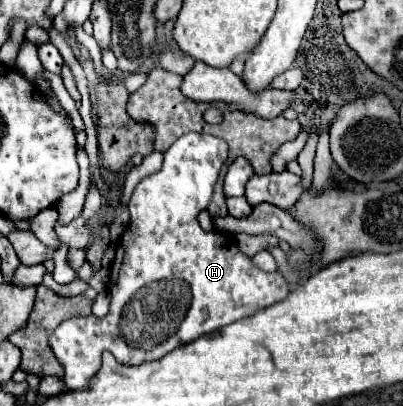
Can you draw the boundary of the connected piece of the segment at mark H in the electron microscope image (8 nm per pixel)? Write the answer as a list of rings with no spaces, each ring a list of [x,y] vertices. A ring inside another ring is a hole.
[[[186,133],[170,145],[162,169],[136,185],[128,205],[130,225],[110,267],[108,315],[102,319],[88,315],[62,321],[50,337],[50,347],[64,365],[68,389],[86,389],[90,385],[90,379],[102,367],[104,349],[122,365],[158,361],[182,343],[250,317],[290,293],[282,273],[260,271],[224,233],[208,233],[196,221],[196,215],[210,203],[226,155],[226,141],[204,133]],[[178,303],[184,309],[176,313],[176,319],[170,319],[168,307]]]

